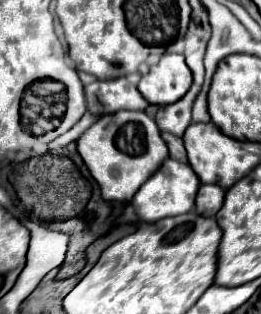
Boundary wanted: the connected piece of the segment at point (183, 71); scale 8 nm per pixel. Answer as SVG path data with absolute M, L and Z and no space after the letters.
M164 54L160 62L142 76L138 92L146 98L148 104L162 106L182 98L188 92L190 84L192 74L182 54Z

